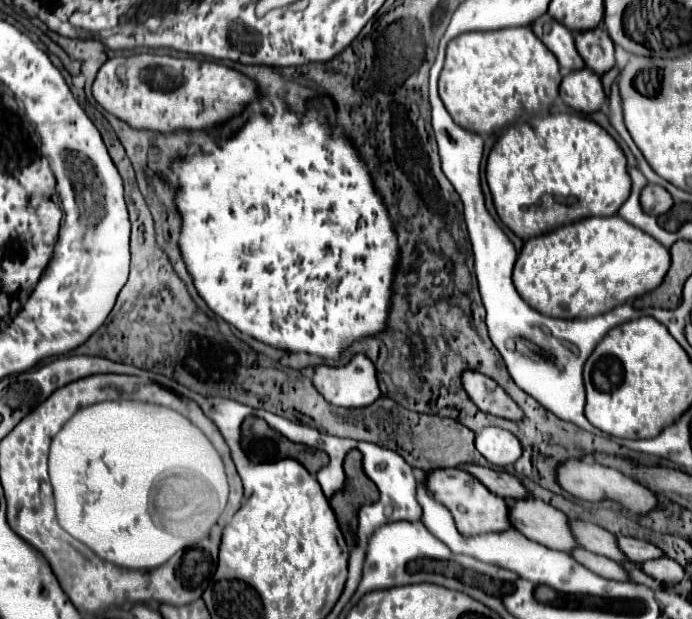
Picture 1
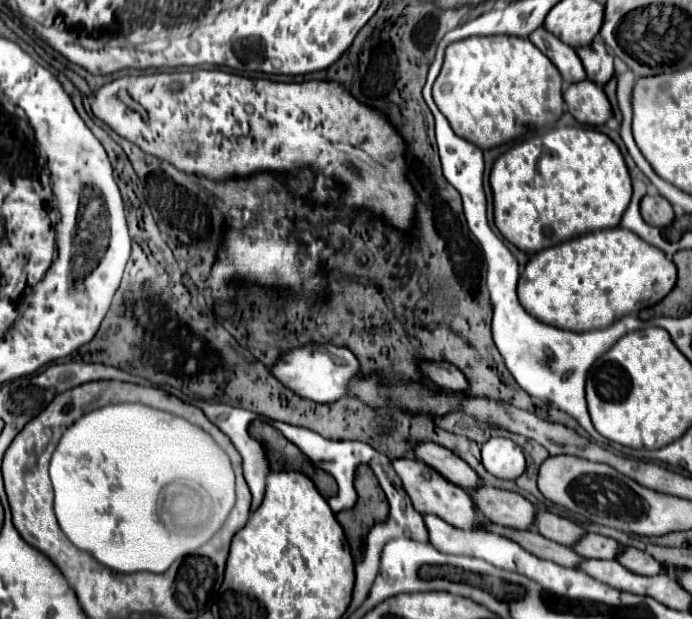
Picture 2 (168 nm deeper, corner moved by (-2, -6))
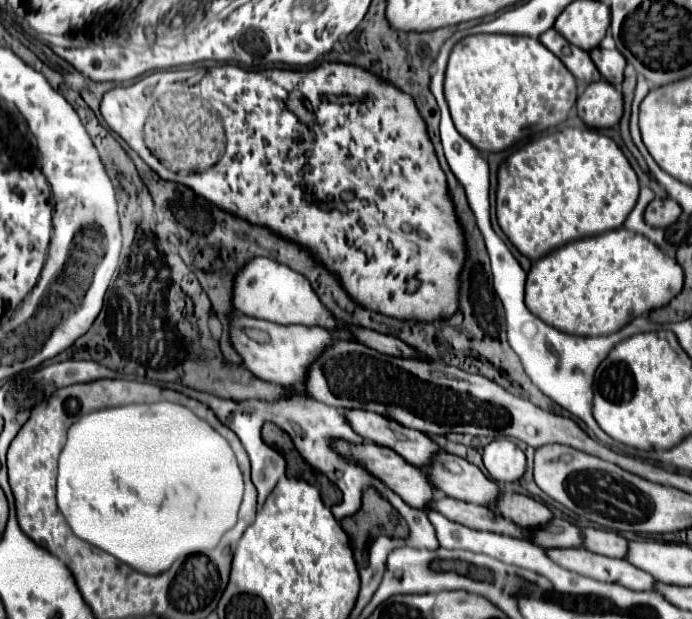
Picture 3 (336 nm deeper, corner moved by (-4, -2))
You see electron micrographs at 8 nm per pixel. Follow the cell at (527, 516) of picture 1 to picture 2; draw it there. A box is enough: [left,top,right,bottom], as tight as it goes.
[472,486,538,530]

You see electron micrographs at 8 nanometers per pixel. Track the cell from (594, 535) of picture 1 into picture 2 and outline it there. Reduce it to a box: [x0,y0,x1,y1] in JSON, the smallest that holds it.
[536,512,586,548]

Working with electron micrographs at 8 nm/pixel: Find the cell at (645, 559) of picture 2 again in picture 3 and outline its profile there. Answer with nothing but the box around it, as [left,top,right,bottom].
[580,526,628,558]

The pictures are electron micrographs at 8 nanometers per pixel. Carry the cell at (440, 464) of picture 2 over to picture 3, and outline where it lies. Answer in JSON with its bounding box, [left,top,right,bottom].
[344,410,440,468]

